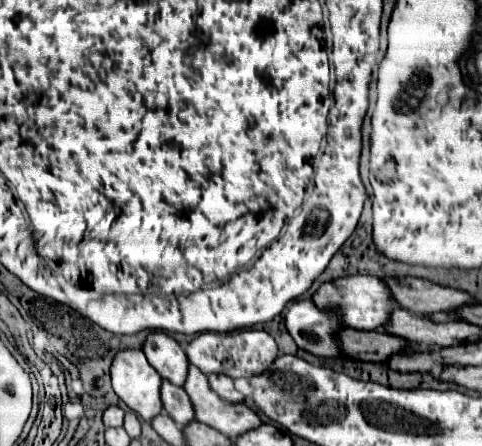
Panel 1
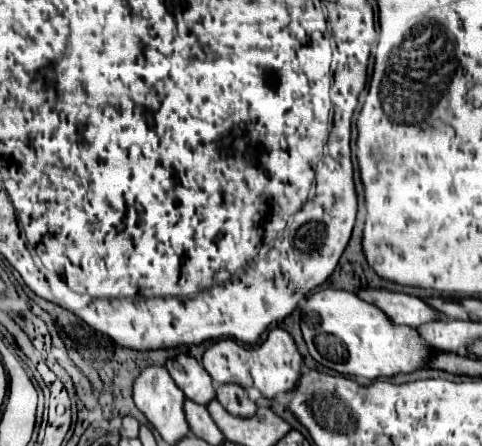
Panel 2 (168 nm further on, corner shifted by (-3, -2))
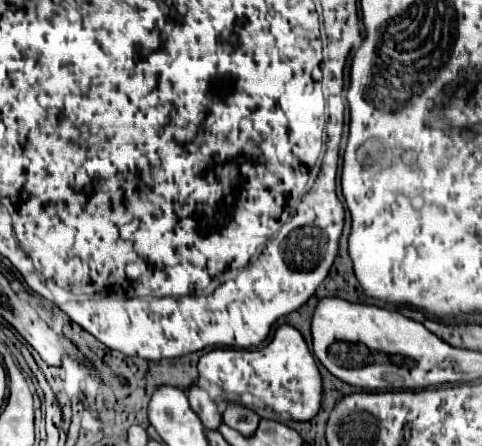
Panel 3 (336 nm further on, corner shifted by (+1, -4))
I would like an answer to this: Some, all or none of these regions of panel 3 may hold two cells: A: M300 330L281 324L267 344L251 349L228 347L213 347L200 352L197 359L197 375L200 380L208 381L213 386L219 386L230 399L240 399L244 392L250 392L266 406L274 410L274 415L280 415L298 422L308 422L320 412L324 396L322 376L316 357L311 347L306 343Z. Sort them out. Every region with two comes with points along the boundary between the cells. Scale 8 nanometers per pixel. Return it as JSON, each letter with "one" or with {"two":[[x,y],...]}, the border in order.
{"A":"one"}

